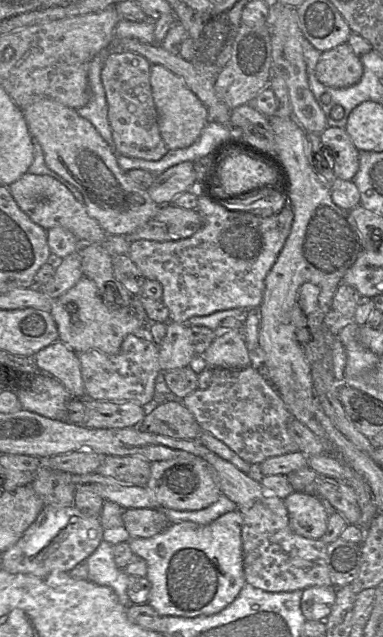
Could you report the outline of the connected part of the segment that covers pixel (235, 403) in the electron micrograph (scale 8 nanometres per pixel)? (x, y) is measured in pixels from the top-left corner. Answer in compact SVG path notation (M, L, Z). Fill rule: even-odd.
M252 365L242 369L211 368L211 372L211 384L207 389L198 388L182 400L203 431L224 442L250 464L261 464L269 457L299 450L288 432L288 421L292 414L263 372Z

